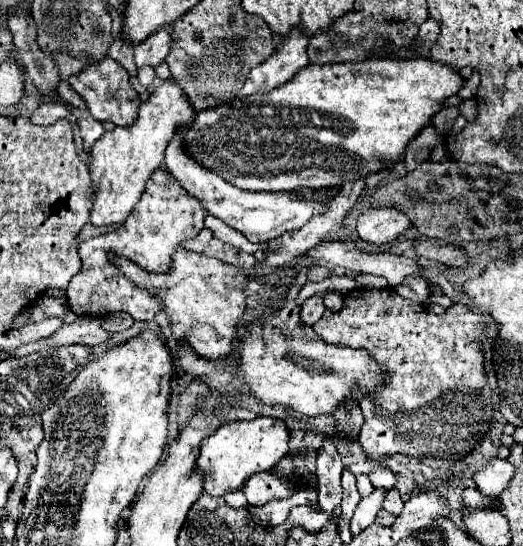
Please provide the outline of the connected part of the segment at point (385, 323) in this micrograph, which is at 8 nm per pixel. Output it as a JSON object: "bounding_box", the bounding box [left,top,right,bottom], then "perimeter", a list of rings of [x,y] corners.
{"bounding_box":[313,288,493,468],"perimeter":[[[393,288],[353,290],[343,298],[343,302],[343,310],[329,318],[323,316],[317,320],[313,330],[329,344],[365,348],[383,368],[393,372],[387,388],[381,388],[377,396],[365,396],[359,404],[365,418],[359,432],[359,442],[369,454],[369,460],[385,466],[385,456],[407,454],[437,468],[439,462],[443,462],[443,466],[451,466],[463,456],[471,454],[475,444],[489,432],[493,418],[491,386],[485,378],[485,358],[479,346],[487,326],[483,314],[473,312],[461,303],[454,303],[443,315],[433,314],[425,306],[401,298]]]}

